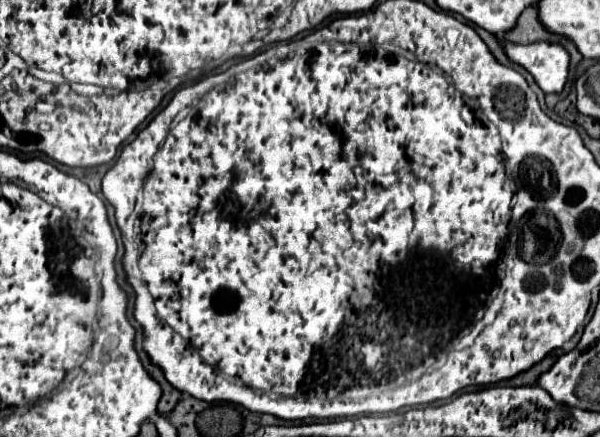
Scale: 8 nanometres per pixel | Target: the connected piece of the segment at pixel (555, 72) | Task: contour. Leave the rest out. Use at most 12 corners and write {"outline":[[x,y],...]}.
{"outline":[[503,43],[505,55],[559,93],[569,73],[561,45]]}

